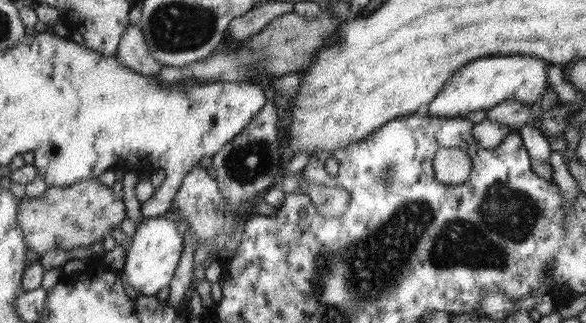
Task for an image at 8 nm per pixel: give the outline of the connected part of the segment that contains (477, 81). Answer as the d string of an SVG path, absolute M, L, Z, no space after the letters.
M530 55L488 56L468 62L448 78L438 96L430 102L428 114L449 119L465 117L473 110L487 110L509 99L529 106L537 105L549 88L546 71L549 65L549 62Z

